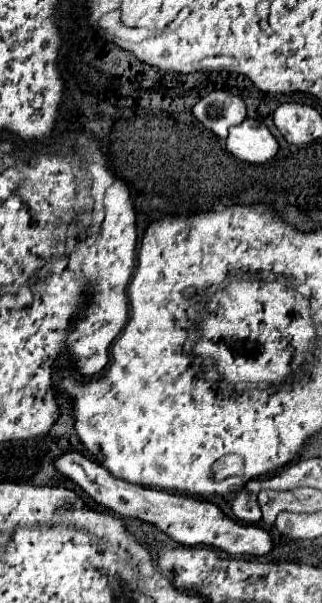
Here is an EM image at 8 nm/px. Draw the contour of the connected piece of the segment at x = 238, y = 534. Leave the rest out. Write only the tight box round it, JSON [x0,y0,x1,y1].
[56,452,272,556]

